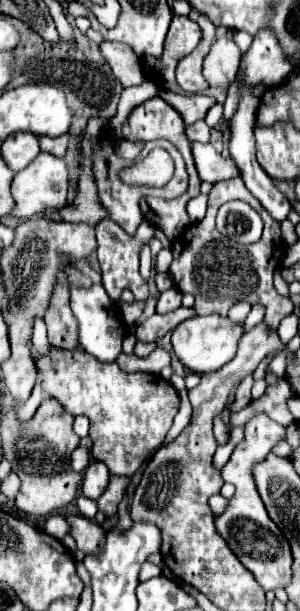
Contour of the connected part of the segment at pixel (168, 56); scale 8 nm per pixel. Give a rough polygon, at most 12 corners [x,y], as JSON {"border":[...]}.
{"border":[[174,16],[162,56],[140,58],[160,90],[182,94],[174,68],[200,42],[200,26]]}

